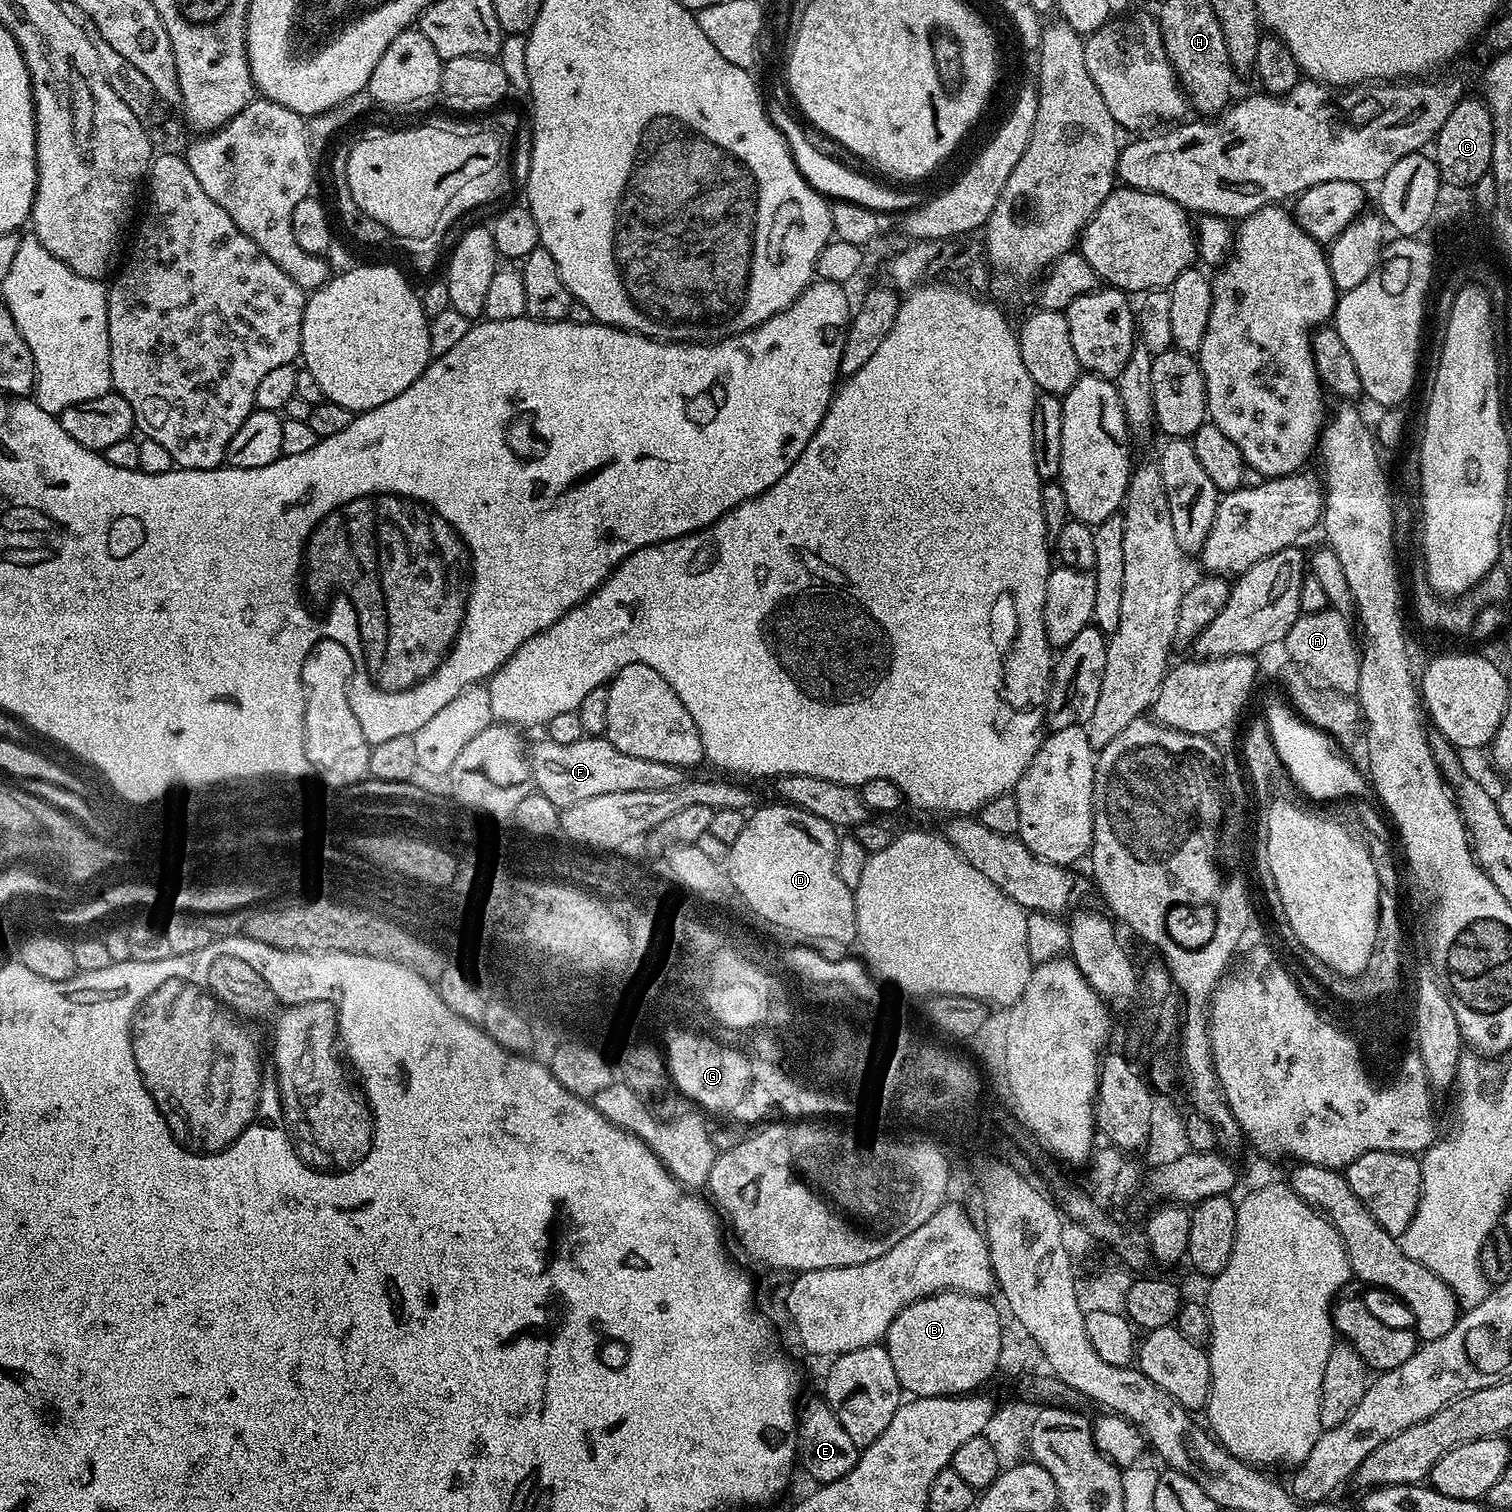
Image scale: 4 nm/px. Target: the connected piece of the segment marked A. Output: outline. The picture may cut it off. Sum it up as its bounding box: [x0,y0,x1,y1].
[1282,606,1360,694]

